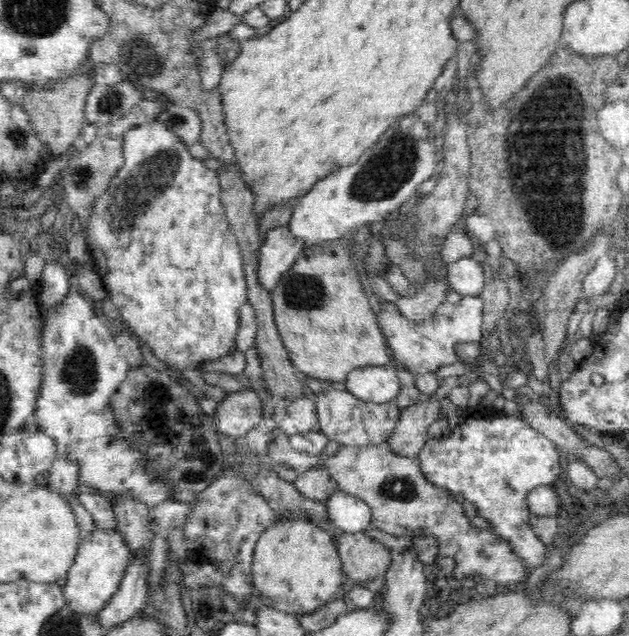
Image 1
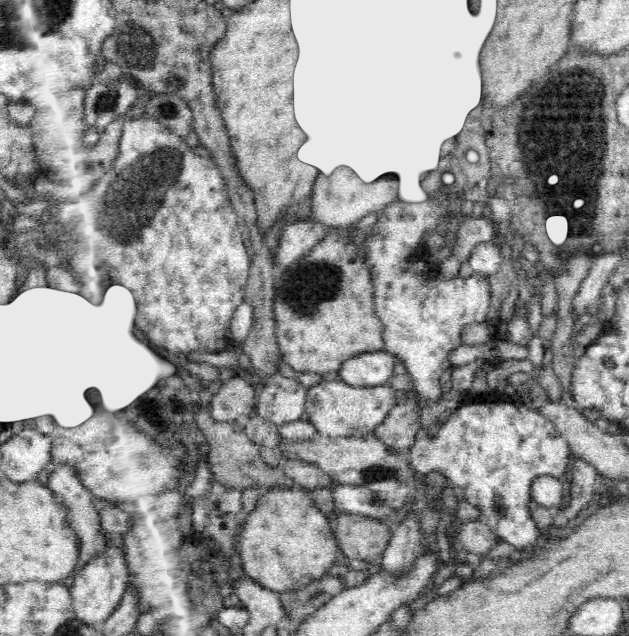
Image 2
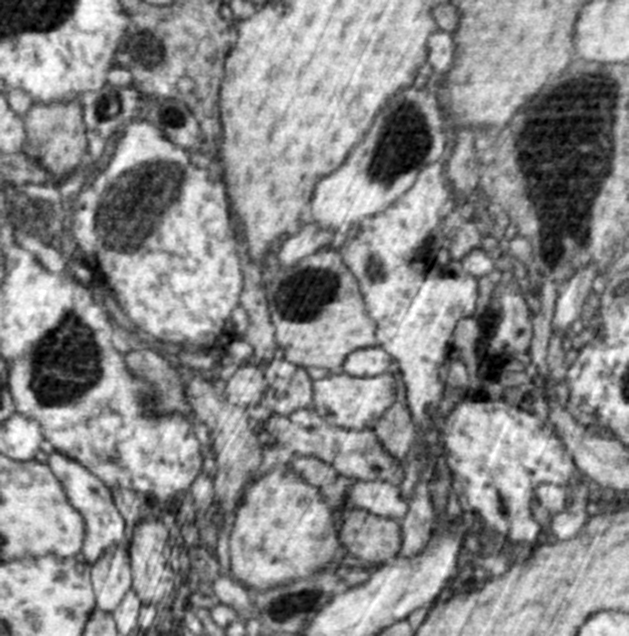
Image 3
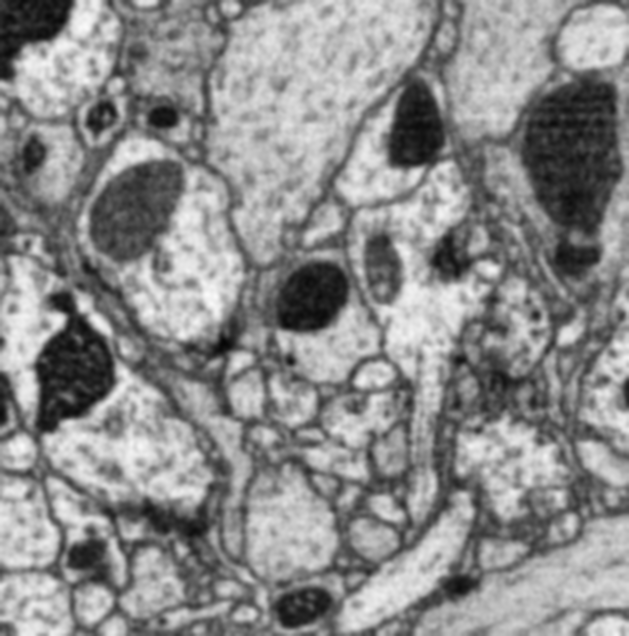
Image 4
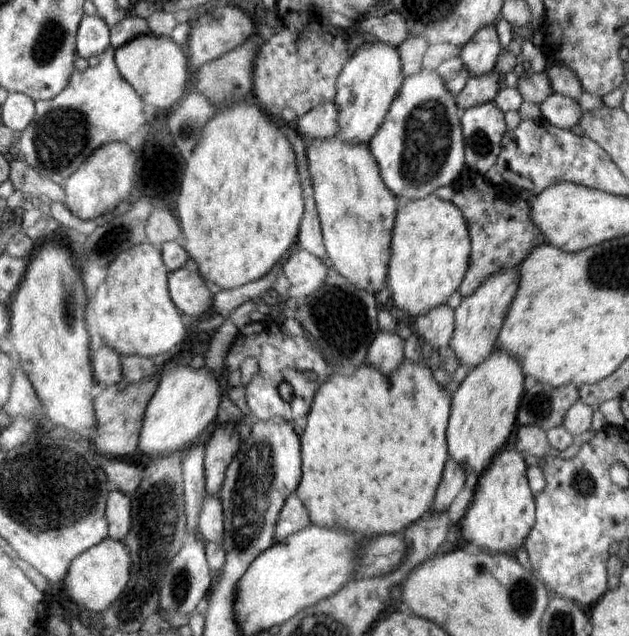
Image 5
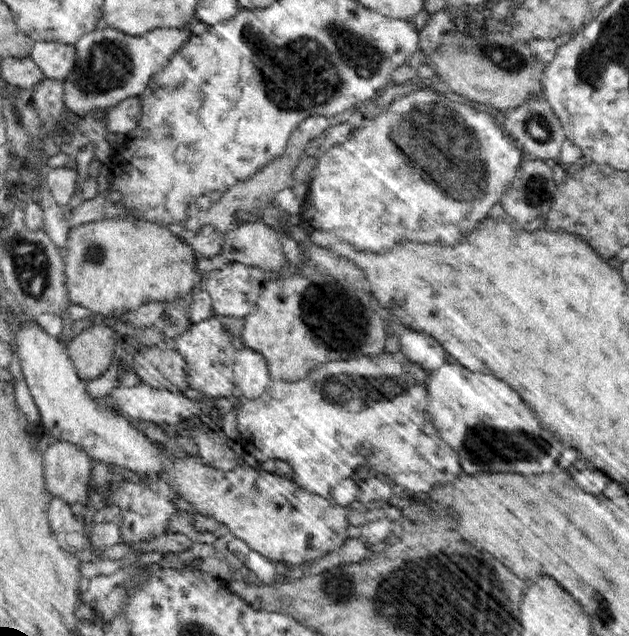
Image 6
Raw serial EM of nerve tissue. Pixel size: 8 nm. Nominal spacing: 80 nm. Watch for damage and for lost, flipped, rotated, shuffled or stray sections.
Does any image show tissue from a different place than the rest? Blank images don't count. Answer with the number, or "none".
5

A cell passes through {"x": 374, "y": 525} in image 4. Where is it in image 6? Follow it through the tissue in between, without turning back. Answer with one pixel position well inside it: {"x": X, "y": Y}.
{"x": 91, "y": 353}

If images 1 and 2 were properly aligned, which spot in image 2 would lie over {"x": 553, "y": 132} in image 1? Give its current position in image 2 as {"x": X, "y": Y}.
{"x": 567, "y": 120}

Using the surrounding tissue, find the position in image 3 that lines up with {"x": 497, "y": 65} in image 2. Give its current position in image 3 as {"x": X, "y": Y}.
{"x": 499, "y": 72}

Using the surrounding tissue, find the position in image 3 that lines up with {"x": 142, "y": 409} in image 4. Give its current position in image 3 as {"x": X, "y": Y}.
{"x": 139, "y": 396}

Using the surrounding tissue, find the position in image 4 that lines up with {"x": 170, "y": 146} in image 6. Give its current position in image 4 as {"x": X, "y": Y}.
{"x": 163, "y": 484}

